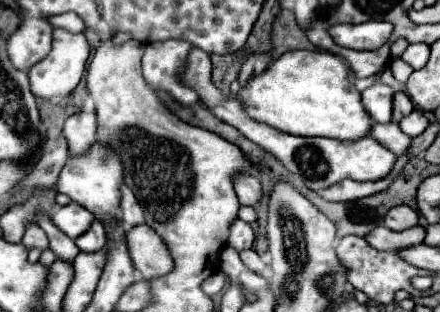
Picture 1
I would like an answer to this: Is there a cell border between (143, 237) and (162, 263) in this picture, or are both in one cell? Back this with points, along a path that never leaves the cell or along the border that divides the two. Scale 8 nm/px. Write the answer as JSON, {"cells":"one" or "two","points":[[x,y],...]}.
{"cells":"one","points":[[148,251]]}

